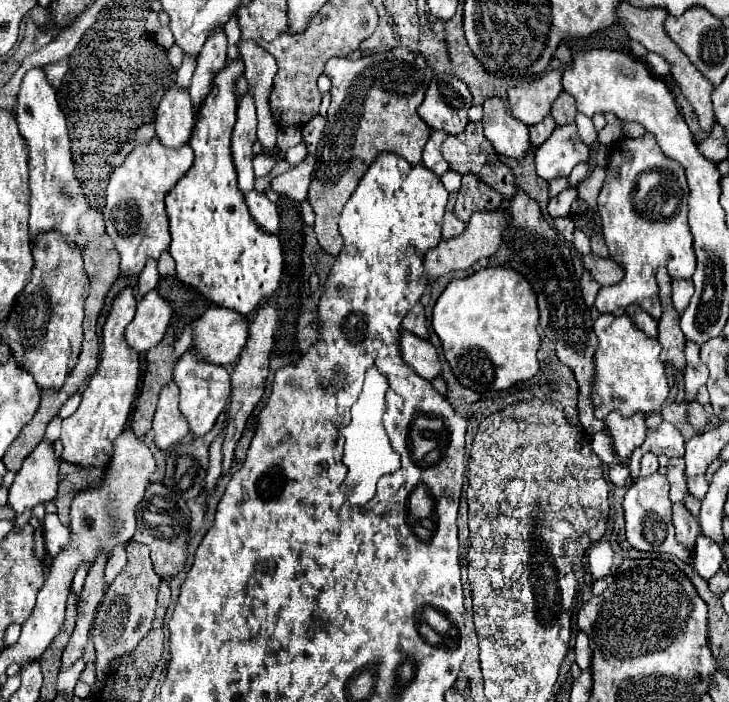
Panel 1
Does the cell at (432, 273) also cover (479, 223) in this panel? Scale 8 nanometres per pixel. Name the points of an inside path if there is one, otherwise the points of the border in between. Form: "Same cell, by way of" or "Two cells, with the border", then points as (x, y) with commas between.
Same cell, by way of (463, 257)

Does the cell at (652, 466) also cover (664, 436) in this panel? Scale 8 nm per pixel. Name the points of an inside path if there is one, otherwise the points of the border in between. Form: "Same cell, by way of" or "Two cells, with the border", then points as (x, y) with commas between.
Two cells, with the border (637, 477), (637, 473), (640, 467), (640, 460), (642, 459), (642, 456), (644, 454), (647, 454), (648, 452), (653, 452), (655, 455), (657, 455)

